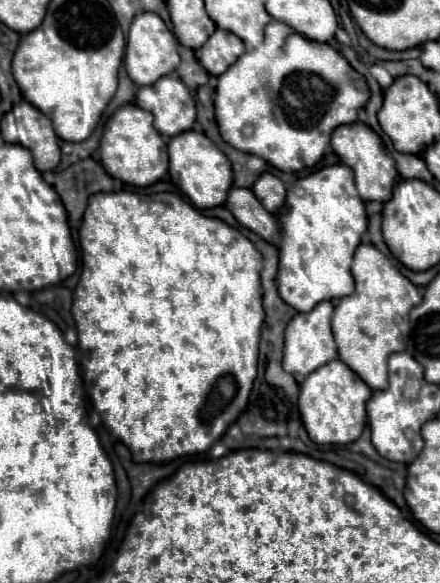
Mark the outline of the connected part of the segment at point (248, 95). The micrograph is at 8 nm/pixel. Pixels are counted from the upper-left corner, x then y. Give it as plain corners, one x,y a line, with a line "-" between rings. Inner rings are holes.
272,20
266,26
262,46
244,52
222,76
218,76
215,94
215,119
218,120
222,138
242,152
264,158
268,164
272,164
274,168
278,168
282,172
300,172
300,170
312,168
322,158
326,146
330,144
332,130
340,124
356,122
358,110
370,98
370,90
366,88
364,78
348,64
348,60
340,52
336,52
330,44
320,44
320,42
304,38
302,34
294,32
288,24
278,22
278,20
-
294,72
318,74
320,82
326,80
326,86
332,84
336,88
336,96
334,96
332,104
328,106
328,110
324,112
324,116
318,116
318,100
314,100
316,104
312,104
312,120
296,120
296,96
282,96
282,92
280,92
288,74
294,74

